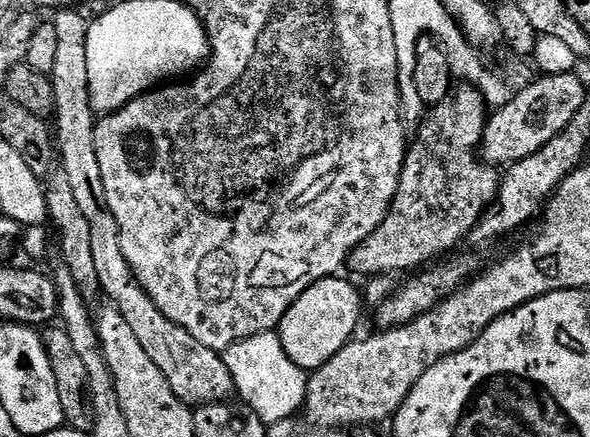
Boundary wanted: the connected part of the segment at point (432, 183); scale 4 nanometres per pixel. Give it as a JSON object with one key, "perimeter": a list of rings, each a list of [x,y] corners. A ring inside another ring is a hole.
{"perimeter":[[[468,83],[453,87],[443,103],[432,106],[416,126],[417,138],[412,138],[405,154],[405,166],[395,191],[395,199],[379,227],[349,256],[348,268],[353,268],[361,279],[384,277],[386,275],[408,274],[420,270],[450,251],[456,250],[460,241],[464,242],[469,233],[479,223],[486,209],[492,205],[501,186],[501,177],[494,166],[481,160],[479,150],[481,137],[485,133],[487,104],[484,97]]]}

